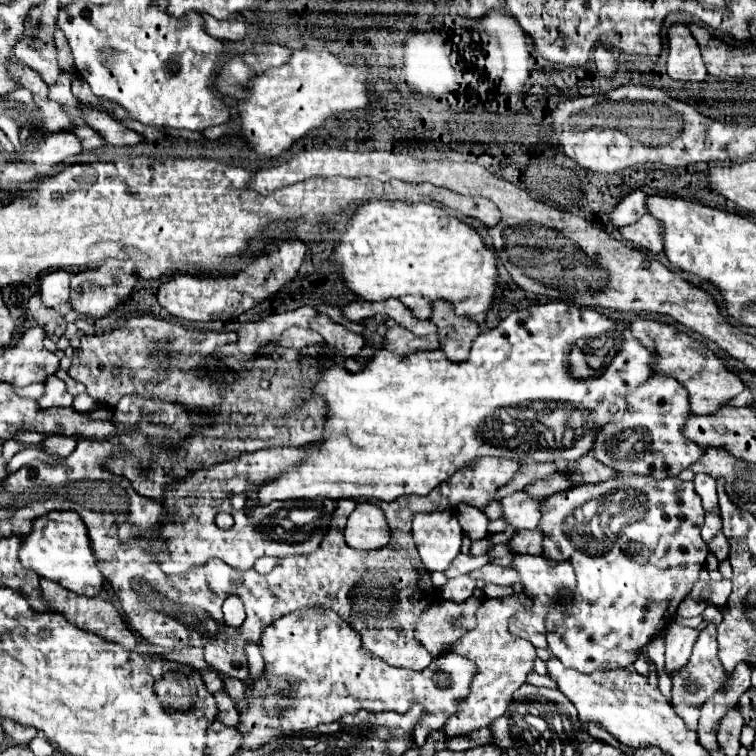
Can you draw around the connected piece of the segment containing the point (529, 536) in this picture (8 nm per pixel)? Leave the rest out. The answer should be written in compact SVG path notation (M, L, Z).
M516 530L510 548L518 550L518 554L542 554L542 530Z

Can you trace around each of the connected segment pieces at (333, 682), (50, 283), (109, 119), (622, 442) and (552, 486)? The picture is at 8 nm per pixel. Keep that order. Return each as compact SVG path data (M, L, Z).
M302 608L292 614L282 616L274 624L270 624L262 634L262 656L266 662L266 670L262 680L258 680L252 688L252 698L248 702L240 702L240 724L238 728L244 734L244 748L258 748L266 742L278 738L280 734L292 734L300 730L312 730L318 724L328 724L340 720L346 714L356 714L358 710L404 710L404 704L422 702L426 714L438 718L422 718L422 722L414 730L414 746L422 746L430 732L440 730L444 720L458 710L458 702L470 694L470 682L474 676L474 662L470 658L462 658L462 654L454 654L452 650L442 652L432 660L426 670L408 670L408 668L394 668L382 660L364 656L360 650L360 634L350 628L346 620L326 608Z
M56 270L44 276L40 294L46 306L54 310L62 310L62 306L70 300L70 278L72 274L66 270Z
M78 106L84 110L84 120L90 128L100 132L110 146L132 146L138 142L144 142L144 136L126 128L120 120L116 120L106 110L88 110L84 106Z
M654 374L650 382L644 382L630 392L626 420L622 418L620 422L610 422L602 428L594 444L594 454L602 464L622 474L646 474L658 480L678 476L704 454L702 446L696 446L696 442L682 436L682 426L690 416L686 388L670 376Z
M556 472L552 476L544 478L544 480L538 480L538 482L530 484L530 486L526 486L524 490L530 492L532 496L540 496L540 494L542 496L552 496L552 494L560 494L560 492L570 490L570 488L572 488L572 484L568 482L568 476L562 474L562 472Z

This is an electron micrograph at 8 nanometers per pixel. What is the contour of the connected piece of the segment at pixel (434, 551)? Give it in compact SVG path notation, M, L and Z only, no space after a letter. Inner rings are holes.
M416 514L412 520L411 534L430 572L446 570L460 554L462 528L456 520L456 514Z

